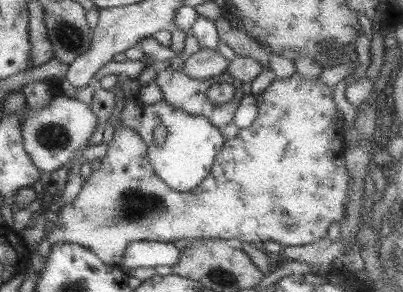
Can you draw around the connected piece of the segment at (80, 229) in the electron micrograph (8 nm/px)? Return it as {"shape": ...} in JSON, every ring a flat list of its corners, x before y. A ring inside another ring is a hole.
{"shape":[[293,72,286,78,275,78,267,87,259,94,254,94,257,114,255,120,252,121,250,127,240,129,233,138,228,138,223,141,223,147,214,156,211,163,211,169,203,181,190,192,174,192,170,190,164,182,160,180,152,170,152,166,147,160,147,147,140,139,140,136,128,127,123,127,117,124,118,128,113,133,113,136,107,145,105,156,100,159,101,166,97,171,92,171,89,177,82,183,82,187,75,197,74,201,60,207,60,211,56,217,56,226,52,229,46,229,46,241,50,245,58,245,59,243,76,244,84,249,88,249,98,260,104,265,110,267,118,267,123,251,134,241,156,241,159,243,170,243,176,240,185,239,186,241,200,241,208,238,216,238,218,240,227,241,229,243,248,243,254,244,260,242,263,244,266,241,273,241,280,244,281,247,286,246,302,246,310,245,314,241,324,241,326,239,326,229,332,223,339,223,345,215,346,192,348,190,348,175,343,162,344,147,342,143,342,130,338,126,336,118,336,105,332,100,333,86,327,86,320,82,319,79,312,80,303,78,299,73]]}

